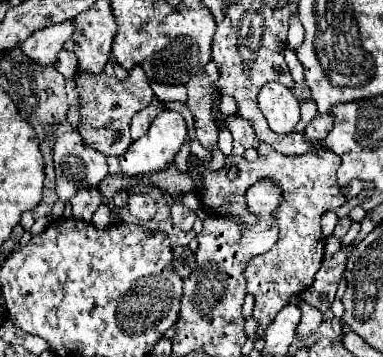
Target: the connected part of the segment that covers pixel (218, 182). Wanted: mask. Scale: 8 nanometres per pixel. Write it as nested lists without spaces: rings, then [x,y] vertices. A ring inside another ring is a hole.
[[[232,115],[226,119],[226,125],[234,135],[234,151],[226,159],[226,169],[216,173],[200,169],[204,183],[204,189],[200,191],[200,201],[204,203],[204,207],[214,215],[234,215],[240,217],[244,223],[252,223],[252,215],[248,215],[246,211],[248,205],[244,203],[244,193],[248,191],[248,187],[252,187],[260,179],[274,179],[278,181],[282,193],[282,201],[274,211],[274,219],[280,229],[280,239],[268,253],[254,257],[244,271],[248,293],[252,293],[256,299],[254,317],[258,319],[258,335],[264,337],[264,331],[272,323],[276,313],[284,305],[288,305],[288,297],[306,291],[314,281],[314,273],[322,265],[324,235],[320,229],[320,217],[326,211],[336,211],[340,205],[346,203],[340,185],[336,181],[336,169],[340,167],[340,157],[320,147],[306,151],[304,155],[298,157],[296,155],[286,157],[268,147],[266,143],[258,141],[254,129],[246,119]],[[246,149],[256,149],[258,159],[246,161],[244,157]],[[230,167],[238,169],[238,177],[234,181],[228,179]]]

